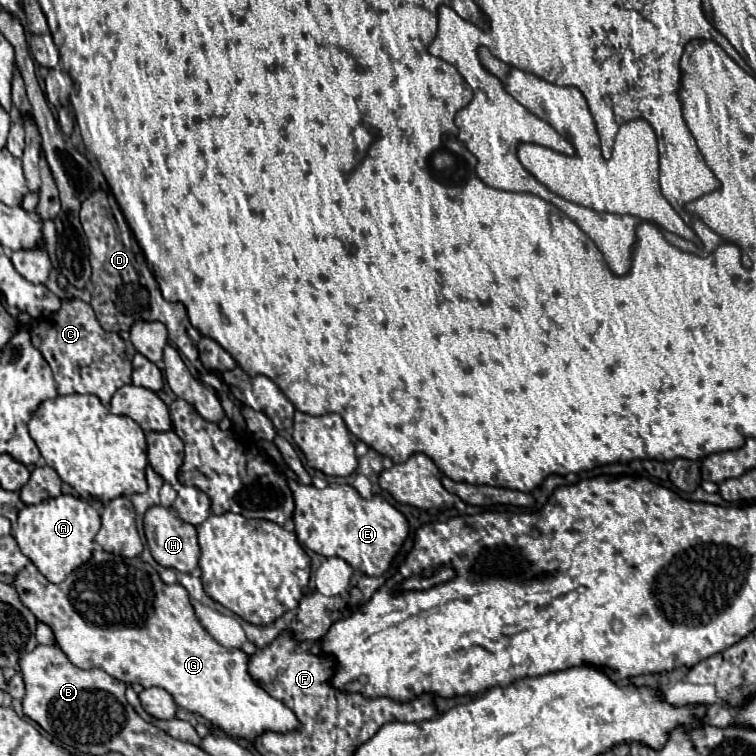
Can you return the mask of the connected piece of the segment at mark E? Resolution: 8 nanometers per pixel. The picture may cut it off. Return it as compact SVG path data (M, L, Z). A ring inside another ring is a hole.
M290 481L290 489L296 501L292 519L296 525L296 537L302 545L322 553L324 557L336 555L370 577L380 577L390 569L394 557L410 533L410 527L406 517L386 499L380 495L362 499L350 485L316 489L314 485Z

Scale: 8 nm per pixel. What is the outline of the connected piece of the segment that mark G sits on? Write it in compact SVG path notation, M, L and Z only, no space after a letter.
M96 545L92 559L74 569L62 583L50 583L34 567L34 563L28 563L16 575L14 587L22 603L36 615L38 621L46 623L54 631L56 645L80 669L102 669L124 683L140 683L146 689L162 687L180 707L208 719L228 737L254 741L258 735L268 731L286 733L300 727L298 717L284 703L254 683L252 675L248 673L248 655L242 649L222 647L220 643L214 643L206 631L202 631L202 623L198 623L194 607L190 607L188 591L178 583L166 585L154 567L144 563L140 557L126 559Z

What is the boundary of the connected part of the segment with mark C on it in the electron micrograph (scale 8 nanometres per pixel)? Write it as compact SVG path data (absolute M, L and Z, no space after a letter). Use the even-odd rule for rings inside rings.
M72 299L62 301L60 311L36 319L30 327L30 337L34 347L52 367L54 379L58 383L58 395L70 393L90 393L96 395L104 407L110 407L112 395L132 383L132 357L136 353L130 341L124 341L118 333L104 331L96 321L90 305Z

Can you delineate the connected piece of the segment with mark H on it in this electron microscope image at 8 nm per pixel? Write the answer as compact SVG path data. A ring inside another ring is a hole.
M162 505L150 507L150 511L144 517L144 533L146 533L146 541L148 541L152 557L162 567L172 567L172 569L176 569L180 573L192 573L198 567L200 547L198 547L196 527L182 521L174 509L162 507Z

